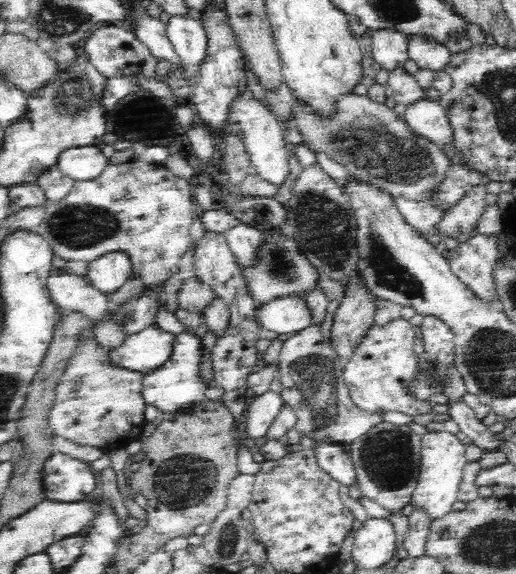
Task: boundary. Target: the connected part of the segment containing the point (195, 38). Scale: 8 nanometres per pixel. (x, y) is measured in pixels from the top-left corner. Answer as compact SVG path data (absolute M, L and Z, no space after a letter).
M173 18L167 23L167 33L177 54L194 70L199 70L209 51L209 38L202 23Z

